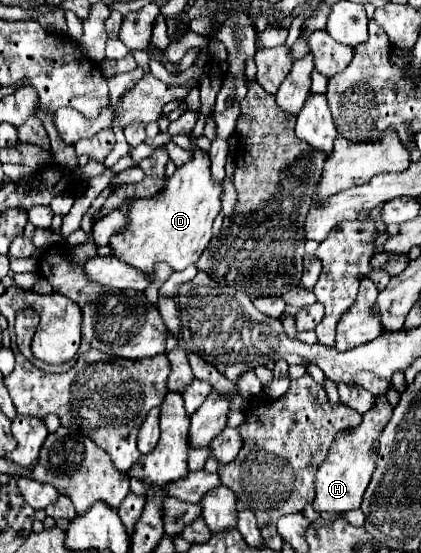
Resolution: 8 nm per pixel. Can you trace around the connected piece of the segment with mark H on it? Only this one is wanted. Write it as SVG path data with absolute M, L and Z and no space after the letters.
M376 399L376 407L368 411L368 415L362 415L364 421L356 431L348 431L344 435L336 437L336 443L332 443L332 451L328 453L326 463L318 469L316 475L316 499L312 503L314 511L326 513L326 511L352 511L358 509L364 497L364 491L370 483L370 477L376 469L376 451L378 451L378 437L392 417L392 407L384 399Z

